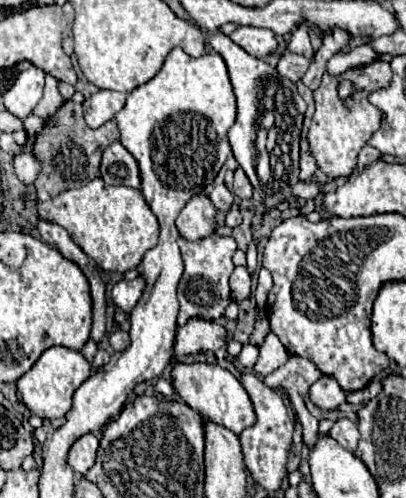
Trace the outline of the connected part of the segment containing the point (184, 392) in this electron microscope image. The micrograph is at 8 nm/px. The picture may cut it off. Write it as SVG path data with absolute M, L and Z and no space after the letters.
M177 361L175 367L171 369L171 383L175 393L183 397L183 401L201 413L205 419L227 427L235 435L239 435L245 427L255 423L255 411L251 407L251 399L243 385L237 381L233 373L227 369L215 365L215 363L183 363Z

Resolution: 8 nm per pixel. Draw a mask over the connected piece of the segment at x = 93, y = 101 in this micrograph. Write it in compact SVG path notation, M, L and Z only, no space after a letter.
M97 91L89 95L83 101L83 111L85 111L85 121L91 129L101 127L109 119L113 119L125 105L127 97L117 91Z

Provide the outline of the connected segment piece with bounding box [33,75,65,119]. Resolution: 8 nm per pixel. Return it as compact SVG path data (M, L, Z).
M47 75L45 77L43 97L41 97L41 101L39 101L39 105L35 107L33 113L39 115L39 117L43 117L43 119L49 119L63 103L65 103L65 99L61 97L61 93L57 89L57 79L51 77L51 75Z

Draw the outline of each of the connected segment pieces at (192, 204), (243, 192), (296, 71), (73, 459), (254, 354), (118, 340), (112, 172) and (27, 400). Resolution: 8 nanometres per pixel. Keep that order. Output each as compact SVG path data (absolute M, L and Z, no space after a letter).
M193 195L177 217L177 229L185 239L203 239L215 231L217 209L207 195Z
M239 167L237 171L235 171L235 181L233 181L233 193L237 195L237 197L241 197L241 199L249 199L251 197L251 183L249 183L249 179L247 179L247 175L243 173L243 169Z
M285 51L277 63L277 73L281 77L287 77L291 81L299 81L303 77L303 73L307 71L311 59L307 57L301 57L297 53L291 53L291 51Z
M87 433L87 435L79 437L71 445L69 455L67 455L67 463L71 465L71 469L77 471L77 473L81 473L81 475L85 475L87 469L95 463L97 447L99 447L99 439L93 433Z
M244 345L237 359L246 368L253 368L259 357L259 348L254 345Z
M117 329L111 337L109 337L109 341L111 341L111 347L115 349L115 351L123 351L123 349L127 349L129 347L129 333L127 331L121 331L121 329Z
M111 143L103 151L103 161L101 161L101 177L107 185L127 185L127 187L141 187L141 177L139 177L139 165L135 157L119 143Z
M49 347L35 361L35 365L17 381L17 391L21 395L21 401L29 407L31 413L43 419L55 419L55 417L63 417L71 409L73 391L89 375L91 375L91 365L79 351L67 347Z

